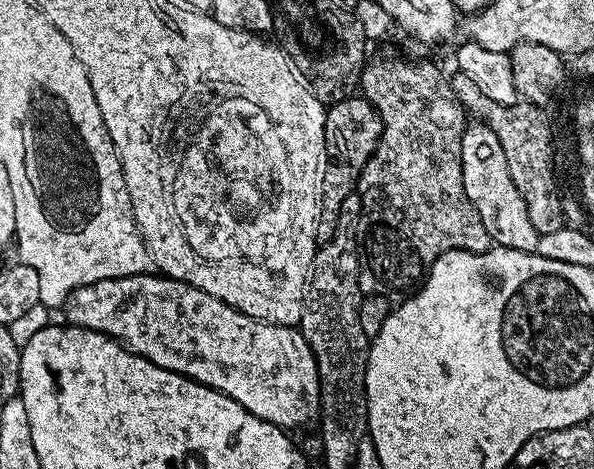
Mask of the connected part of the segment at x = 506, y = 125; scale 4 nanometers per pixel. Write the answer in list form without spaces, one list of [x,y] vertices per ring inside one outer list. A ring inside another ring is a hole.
[[[458,70],[450,76],[449,82],[457,101],[463,104],[470,114],[472,111],[475,114],[472,116],[476,120],[486,123],[493,129],[493,133],[497,133],[497,141],[501,141],[501,149],[505,151],[505,165],[509,165],[509,177],[513,177],[517,193],[525,197],[525,209],[529,209],[529,221],[533,221],[533,229],[537,229],[539,235],[557,233],[557,229],[564,226],[565,219],[563,219],[563,203],[555,192],[555,135],[551,132],[550,121],[547,120],[548,112],[544,108],[532,106],[524,101],[517,101],[511,107],[489,101],[489,97],[485,97],[477,89],[477,85],[473,85],[473,81],[469,81],[469,77],[465,77],[465,73]]]

